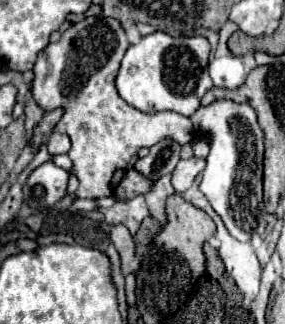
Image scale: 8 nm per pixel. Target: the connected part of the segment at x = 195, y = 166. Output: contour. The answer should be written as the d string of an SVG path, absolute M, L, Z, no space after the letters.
M201 158L181 160L181 162L177 164L177 168L173 170L173 176L171 176L171 184L173 184L175 192L177 192L177 194L185 192L185 190L193 184L193 180L197 178L197 174L199 174L203 168L205 168L205 160L201 160Z

